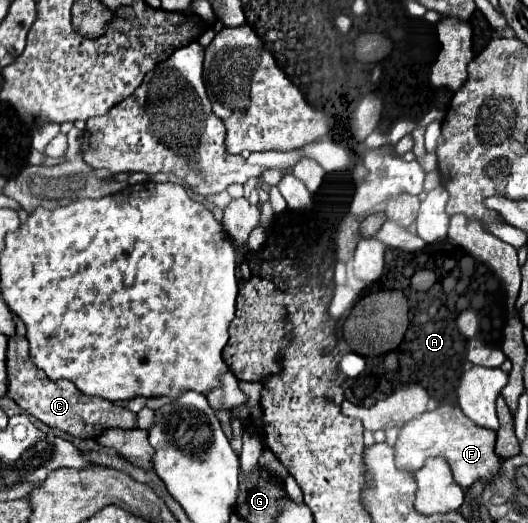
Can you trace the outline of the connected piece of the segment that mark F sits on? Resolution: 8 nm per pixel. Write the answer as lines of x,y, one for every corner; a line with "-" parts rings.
444,403
444,405
436,407
434,411
426,411
420,417
408,421
400,429
400,437
394,445
394,449
396,449
398,467
412,471
412,473
418,471
430,457
444,457
450,463
458,485
468,489
478,479
484,483
490,483
498,473
502,473
500,471
502,457
496,457
494,443
496,443
496,433
492,429
474,425
462,413
462,409
458,405

